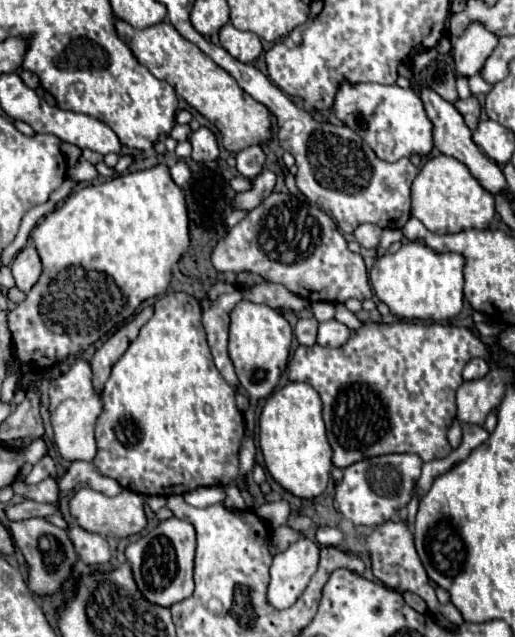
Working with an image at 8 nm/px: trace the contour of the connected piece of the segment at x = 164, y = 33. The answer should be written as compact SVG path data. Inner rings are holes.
M117 20L115 24L117 34L127 42L127 46L133 50L135 58L149 68L149 72L159 78L167 80L177 96L181 96L189 106L193 106L197 112L201 112L209 122L217 126L217 130L223 134L223 146L237 154L249 146L257 144L269 144L271 142L271 112L267 106L253 100L237 82L235 78L225 72L221 66L217 66L207 54L203 54L193 42L185 40L171 22L161 22L149 28L133 28L131 24Z

